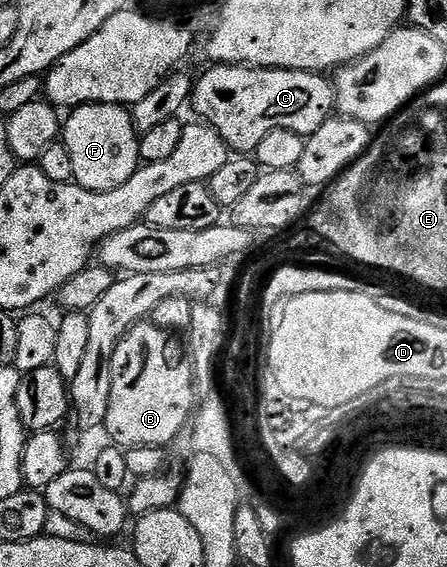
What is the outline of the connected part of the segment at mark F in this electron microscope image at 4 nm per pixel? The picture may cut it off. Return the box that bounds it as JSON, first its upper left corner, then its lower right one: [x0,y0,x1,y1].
[60,103,140,191]

